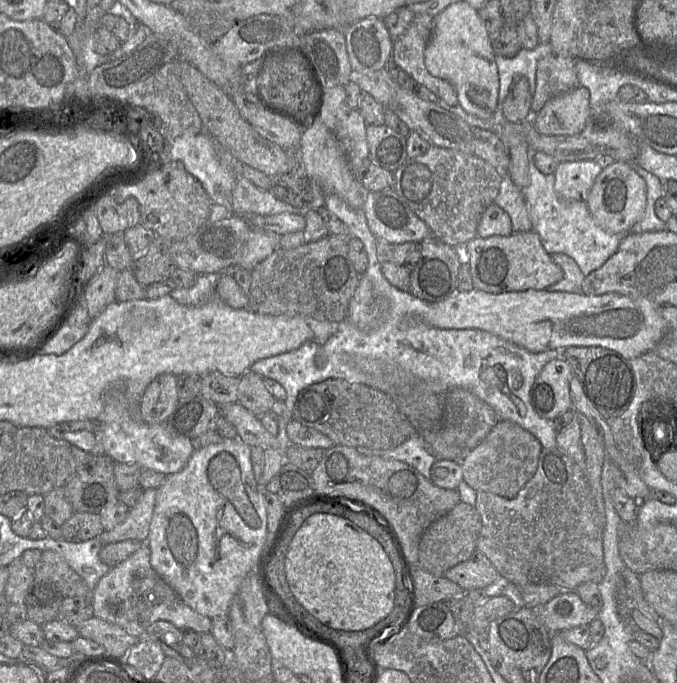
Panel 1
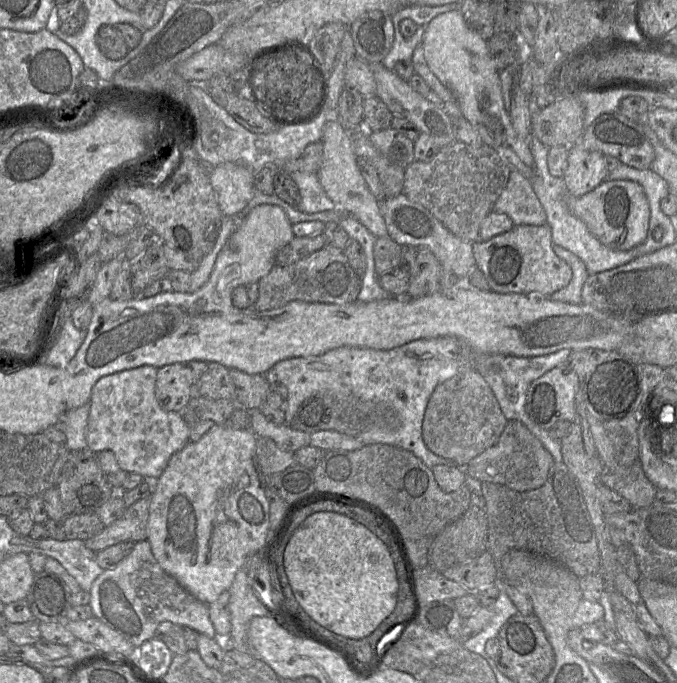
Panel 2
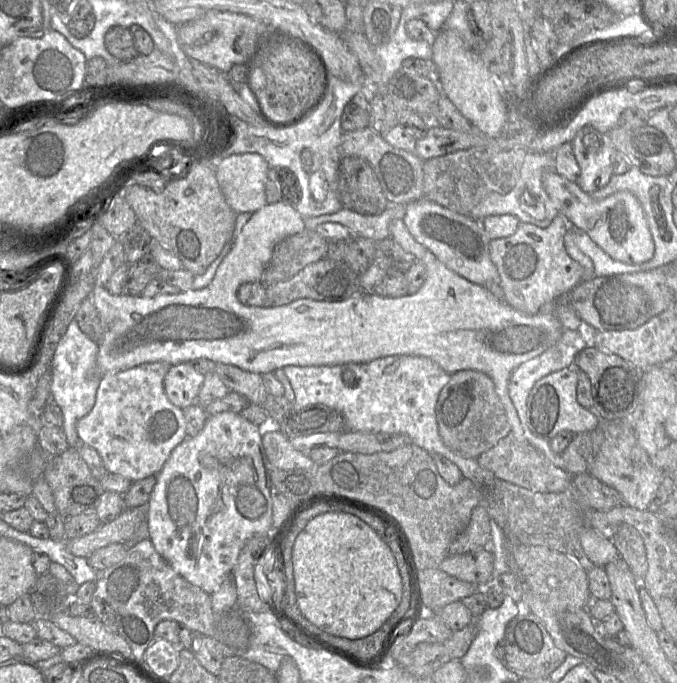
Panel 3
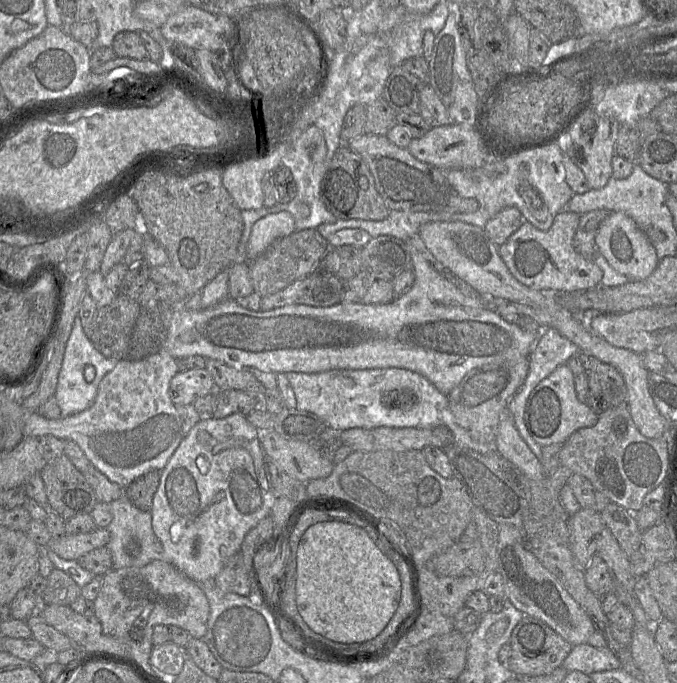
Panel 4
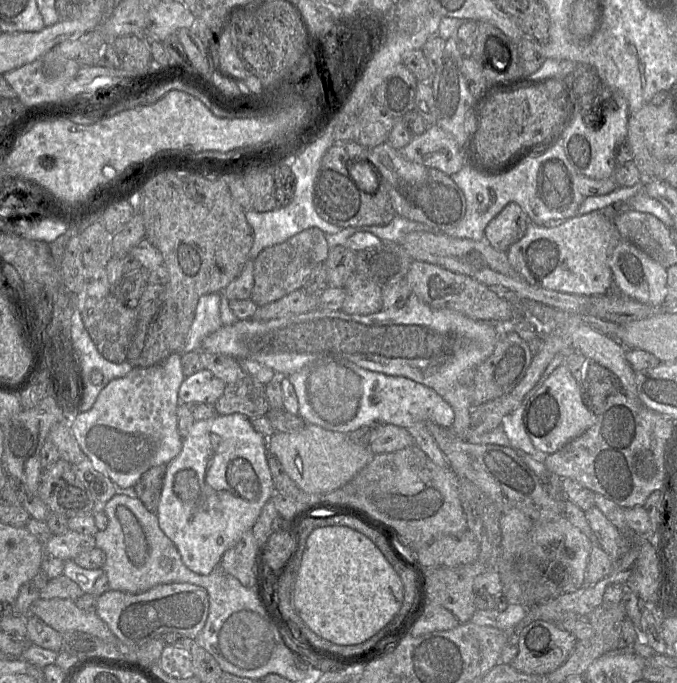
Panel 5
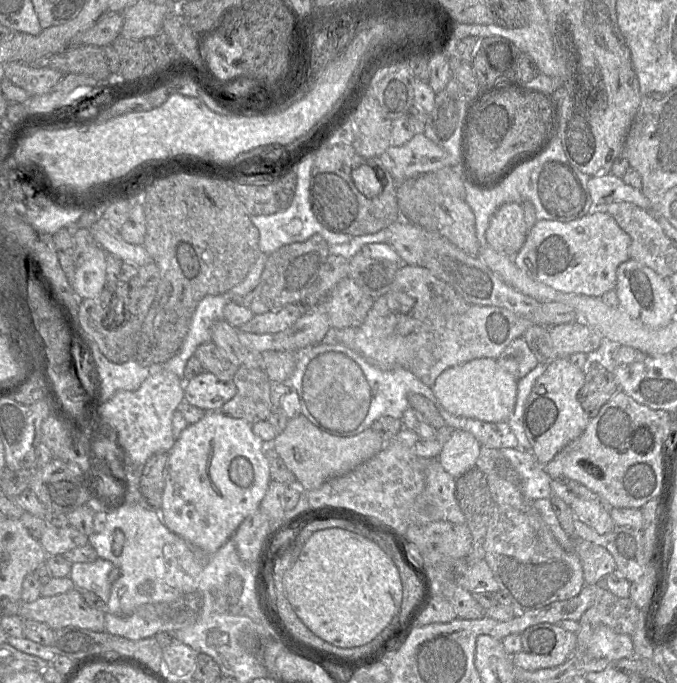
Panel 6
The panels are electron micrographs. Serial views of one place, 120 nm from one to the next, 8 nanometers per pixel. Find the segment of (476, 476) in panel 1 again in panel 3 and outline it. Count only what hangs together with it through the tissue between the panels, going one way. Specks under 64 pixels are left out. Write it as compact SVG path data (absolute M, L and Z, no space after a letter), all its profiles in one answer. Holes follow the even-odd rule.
M512 433L482 453L477 461L482 468L492 472L496 478L531 491L562 492L572 484L572 475L551 463L528 441L517 440Z

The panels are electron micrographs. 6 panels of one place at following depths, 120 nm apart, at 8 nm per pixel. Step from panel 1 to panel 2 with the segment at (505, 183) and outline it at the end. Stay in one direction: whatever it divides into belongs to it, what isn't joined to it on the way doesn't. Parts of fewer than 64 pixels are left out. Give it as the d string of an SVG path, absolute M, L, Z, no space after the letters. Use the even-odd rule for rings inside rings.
M511 165L507 187L494 204L493 211L507 214L514 225L543 225L547 215L535 194L531 180Z

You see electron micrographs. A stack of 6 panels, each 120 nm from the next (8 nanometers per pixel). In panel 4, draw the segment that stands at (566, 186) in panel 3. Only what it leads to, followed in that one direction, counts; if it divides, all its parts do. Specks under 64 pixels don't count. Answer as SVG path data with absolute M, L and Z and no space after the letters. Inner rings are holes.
M610 212L602 221L595 236L595 245L597 252L611 267L630 280L646 279L658 265L658 257L652 243L635 221L623 212Z

